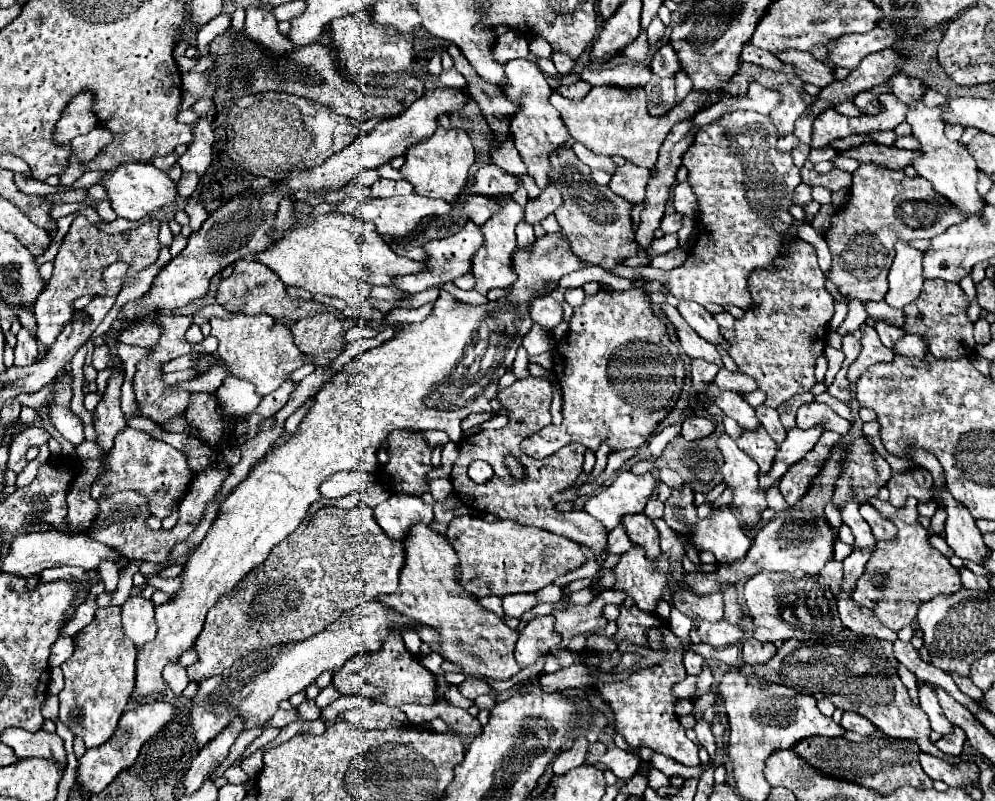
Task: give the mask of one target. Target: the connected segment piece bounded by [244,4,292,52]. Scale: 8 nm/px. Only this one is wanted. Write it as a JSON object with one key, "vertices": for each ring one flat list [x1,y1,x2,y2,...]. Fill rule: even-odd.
{"vertices":[[256,6,246,10,244,30,270,52,288,52,292,42,288,36,278,32,278,20,272,14,272,6]]}

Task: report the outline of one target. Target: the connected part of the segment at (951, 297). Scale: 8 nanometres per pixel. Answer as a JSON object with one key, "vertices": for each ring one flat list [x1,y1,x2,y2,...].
{"vertices":[[924,280,924,290,922,294,916,298,916,302,912,302,910,306,904,308,904,324,902,330,904,334,926,334,930,338,930,346,936,354,936,358,958,358,962,354,972,356,974,352,974,324,970,322,968,314,968,298,964,294,964,290,954,284,954,282,946,282,946,280]]}

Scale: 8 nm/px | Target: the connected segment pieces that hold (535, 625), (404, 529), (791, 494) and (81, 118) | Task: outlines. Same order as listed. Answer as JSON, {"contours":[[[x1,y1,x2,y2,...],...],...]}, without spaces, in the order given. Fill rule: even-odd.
{"contours":[[[552,614,534,616,520,630,520,638,514,648,514,658,520,666,532,664,542,652,548,652,552,646,560,644,560,638,554,634,554,618]],[[392,494,386,502,374,508,374,518,388,538,402,540,414,522,430,524,434,520,434,512,432,506,422,502,422,498,410,494]],[[826,430,826,432,820,436,818,444,810,450,810,454,808,454,810,460,808,460,808,458,806,458,806,460,798,460,798,462,782,476,778,488,780,488,780,492,784,494,784,498,786,498,788,504,796,504,796,502,804,496,804,492,806,492,808,486,810,486,810,480,820,472,822,462,826,460,826,456,828,456,828,452,832,450,832,446,838,444,838,442,840,442,840,434]],[[82,90,76,94,68,106,64,108,60,120,54,126,54,144,66,144,72,138,90,132,100,122,92,110,94,106,94,94,90,90]]]}

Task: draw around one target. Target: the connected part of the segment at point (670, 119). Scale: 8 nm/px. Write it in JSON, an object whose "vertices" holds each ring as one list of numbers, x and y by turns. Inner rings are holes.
{"vertices":[[594,86,578,102,564,98,560,92,554,90,550,96,550,104,554,108,558,108,560,118,564,122,564,126,568,128,568,134,576,142,584,144,590,152,602,154,602,156,618,154,624,160,628,160,636,166,644,166,644,168,652,168,656,164,658,150,676,124,690,120,696,112,710,106,708,96,692,90,680,104,676,104,664,116,652,116,646,110,646,102,642,102,638,98,630,98,628,92,624,94,624,88,620,88,620,86]]}

